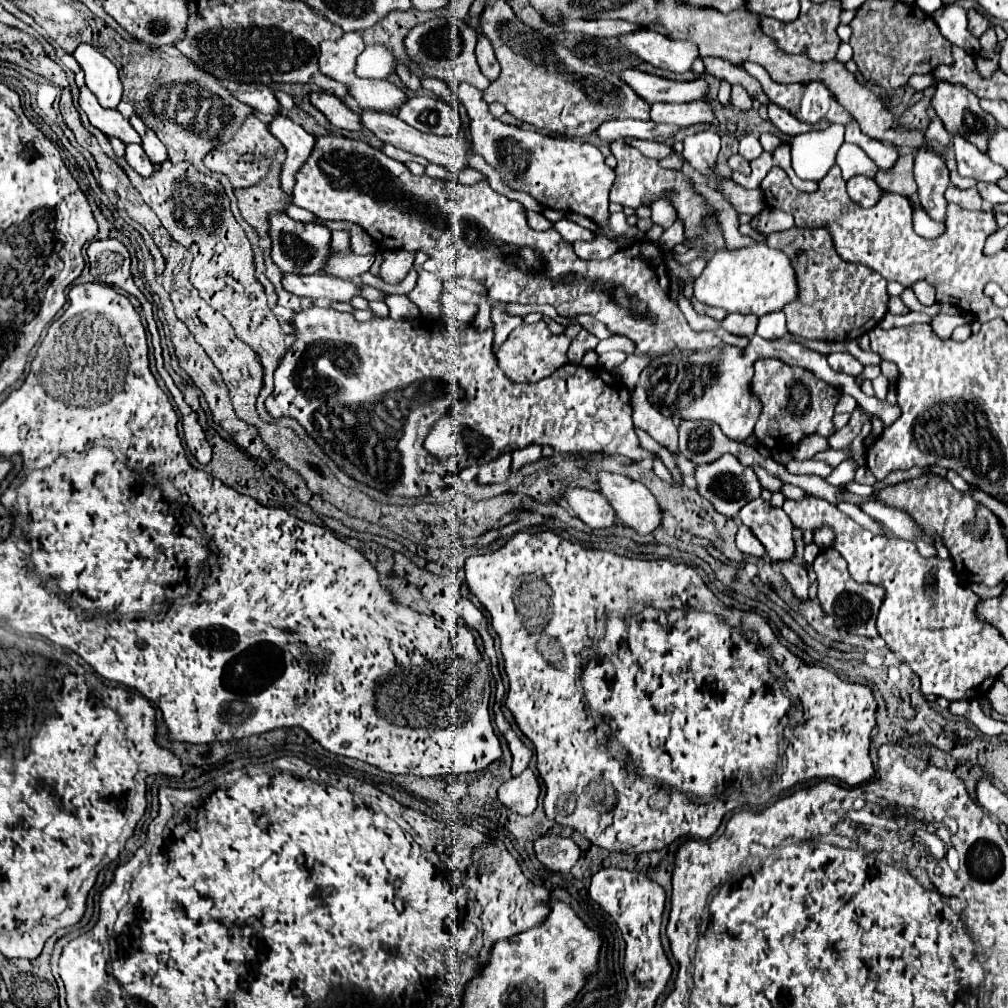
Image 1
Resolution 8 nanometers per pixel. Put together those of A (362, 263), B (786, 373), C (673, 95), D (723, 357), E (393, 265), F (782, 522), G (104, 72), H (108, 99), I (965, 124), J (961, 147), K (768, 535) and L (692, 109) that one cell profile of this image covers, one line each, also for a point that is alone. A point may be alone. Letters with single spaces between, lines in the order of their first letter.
A
B
C
D
E
F K
G H
I
J
L

